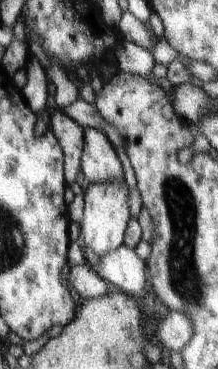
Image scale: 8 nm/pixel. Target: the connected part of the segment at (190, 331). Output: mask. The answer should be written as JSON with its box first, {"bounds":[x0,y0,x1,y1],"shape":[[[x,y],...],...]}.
{"bounds":[155,311,194,352],"shape":[[[170,311],[157,325],[155,337],[167,348],[165,352],[182,352],[194,337],[193,319],[183,311]]]}

